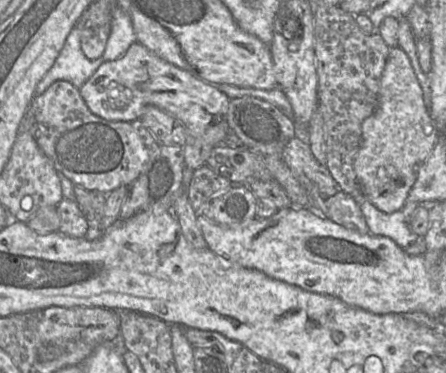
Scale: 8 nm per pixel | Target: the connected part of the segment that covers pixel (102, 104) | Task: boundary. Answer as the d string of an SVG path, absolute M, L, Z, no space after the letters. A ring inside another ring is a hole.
M138 42L130 45L118 59L103 62L94 74L79 88L90 111L108 121L135 121L143 115L147 105L153 105L171 114L188 129L188 143L183 147L185 167L196 170L205 166L211 151L216 146L226 145L231 133L226 121L230 98L214 85L165 61Z

